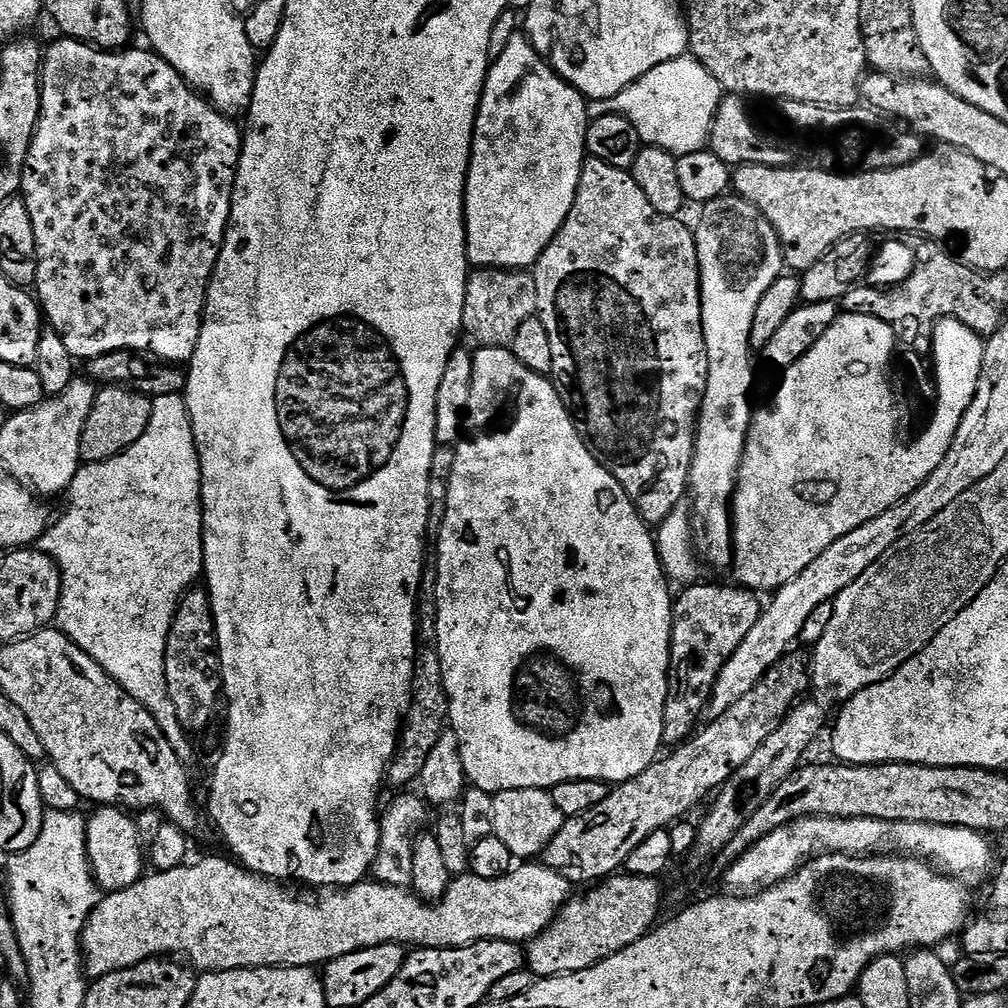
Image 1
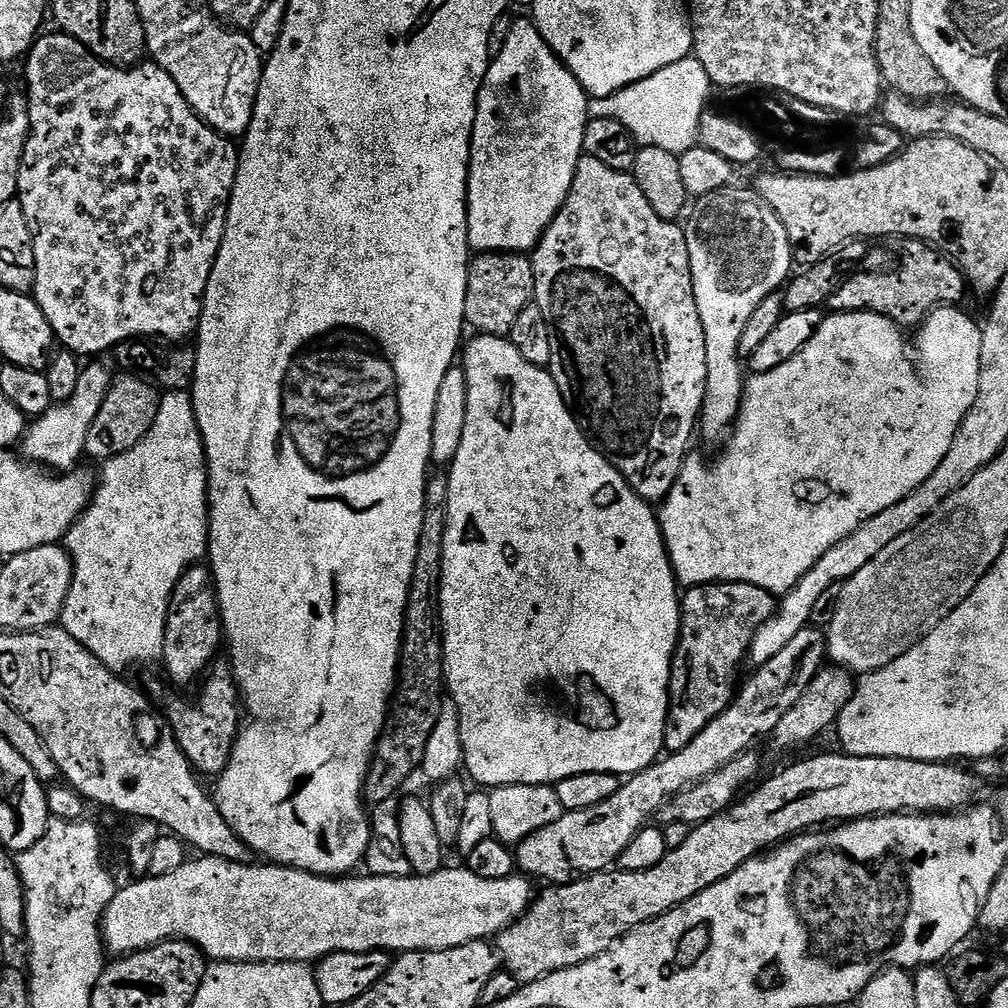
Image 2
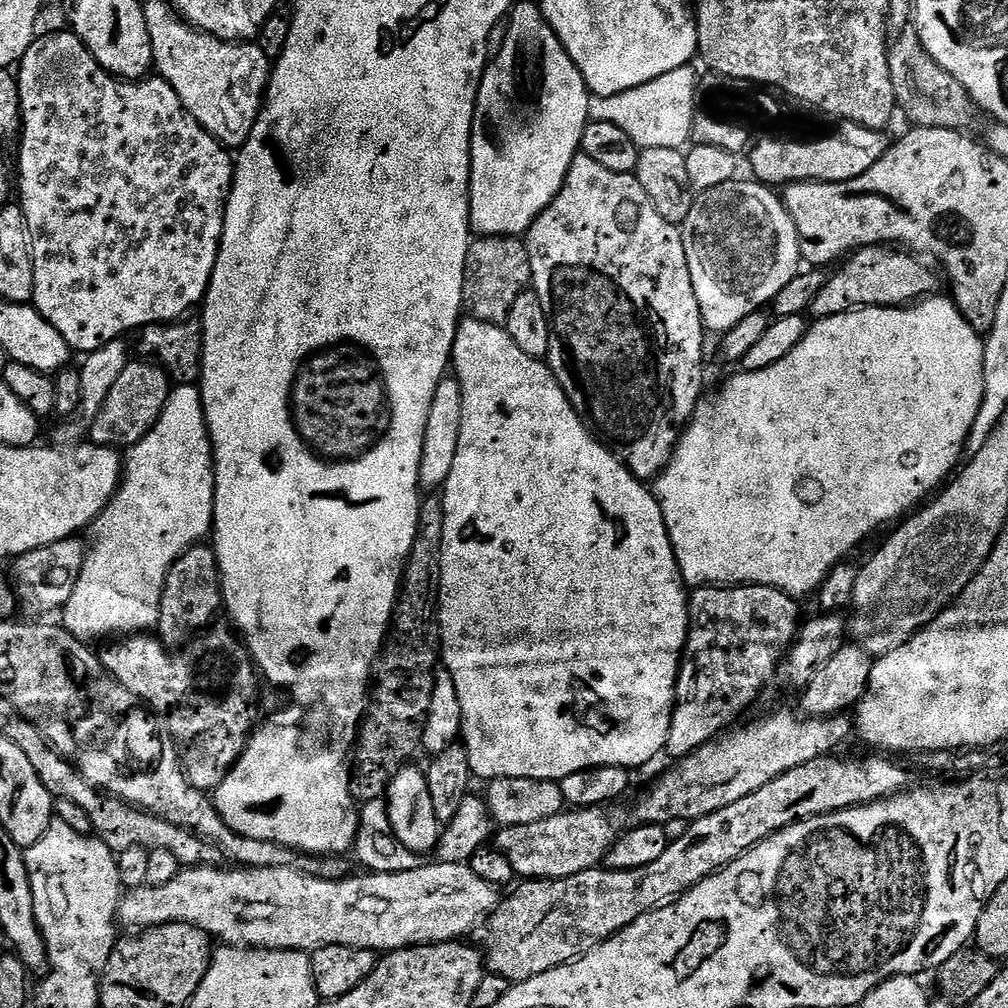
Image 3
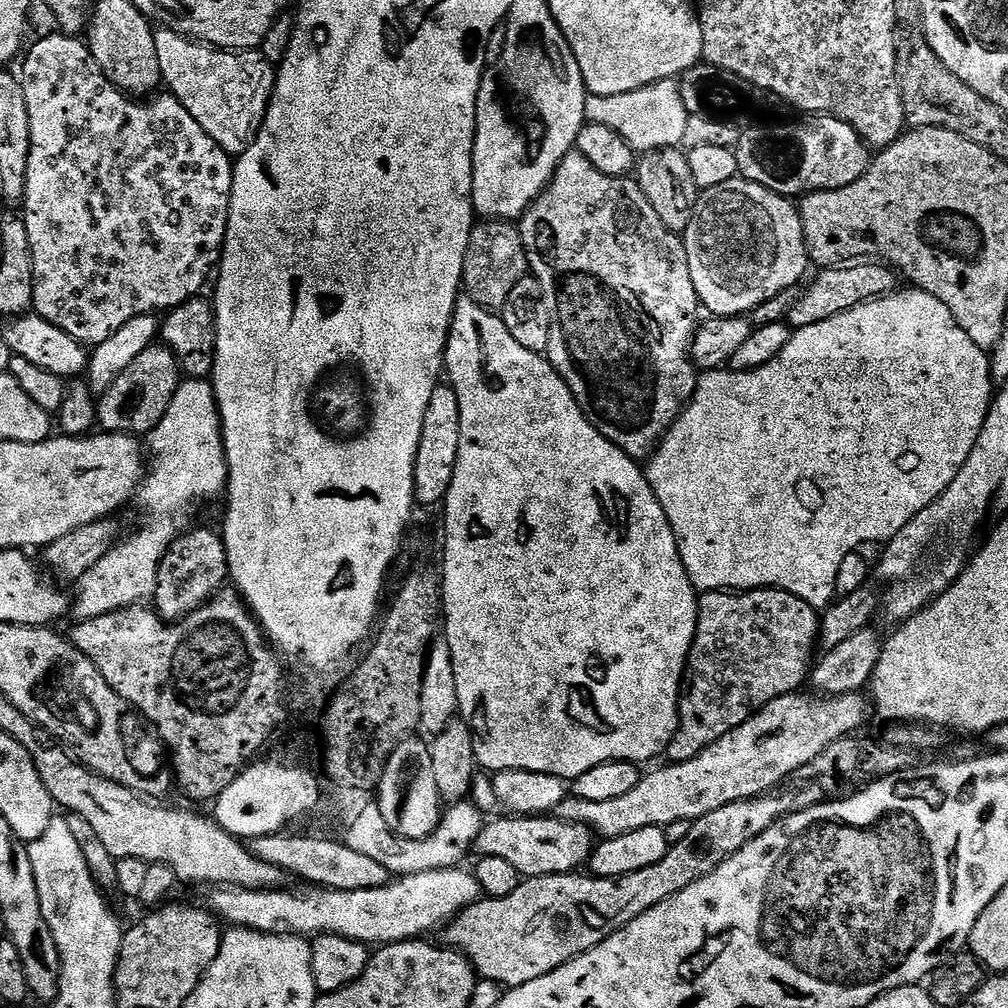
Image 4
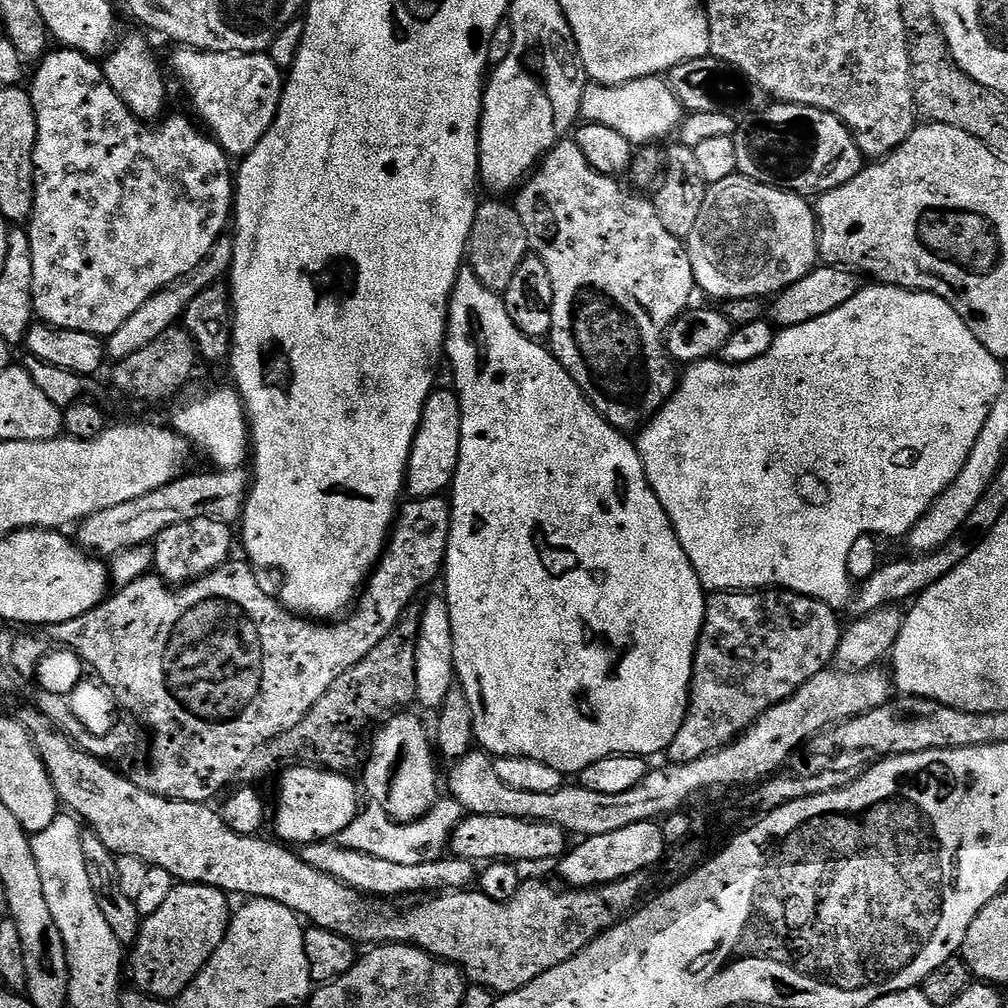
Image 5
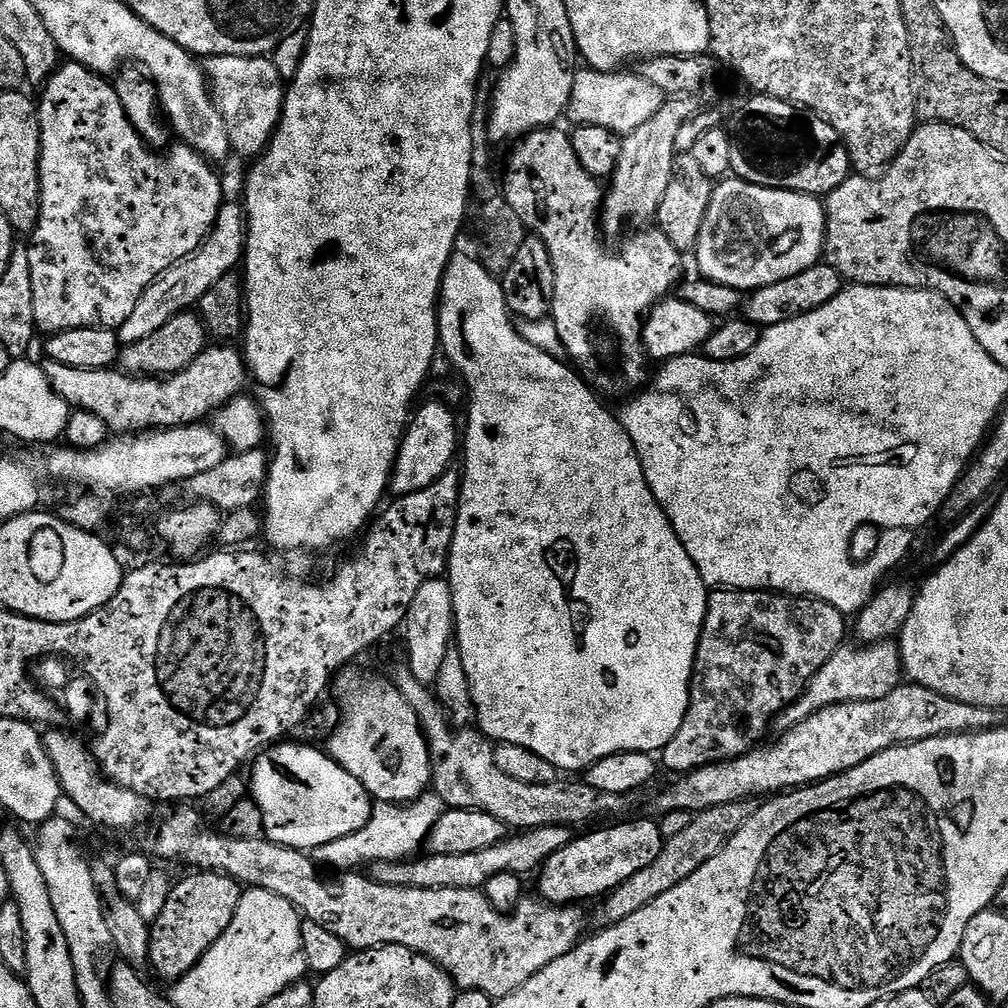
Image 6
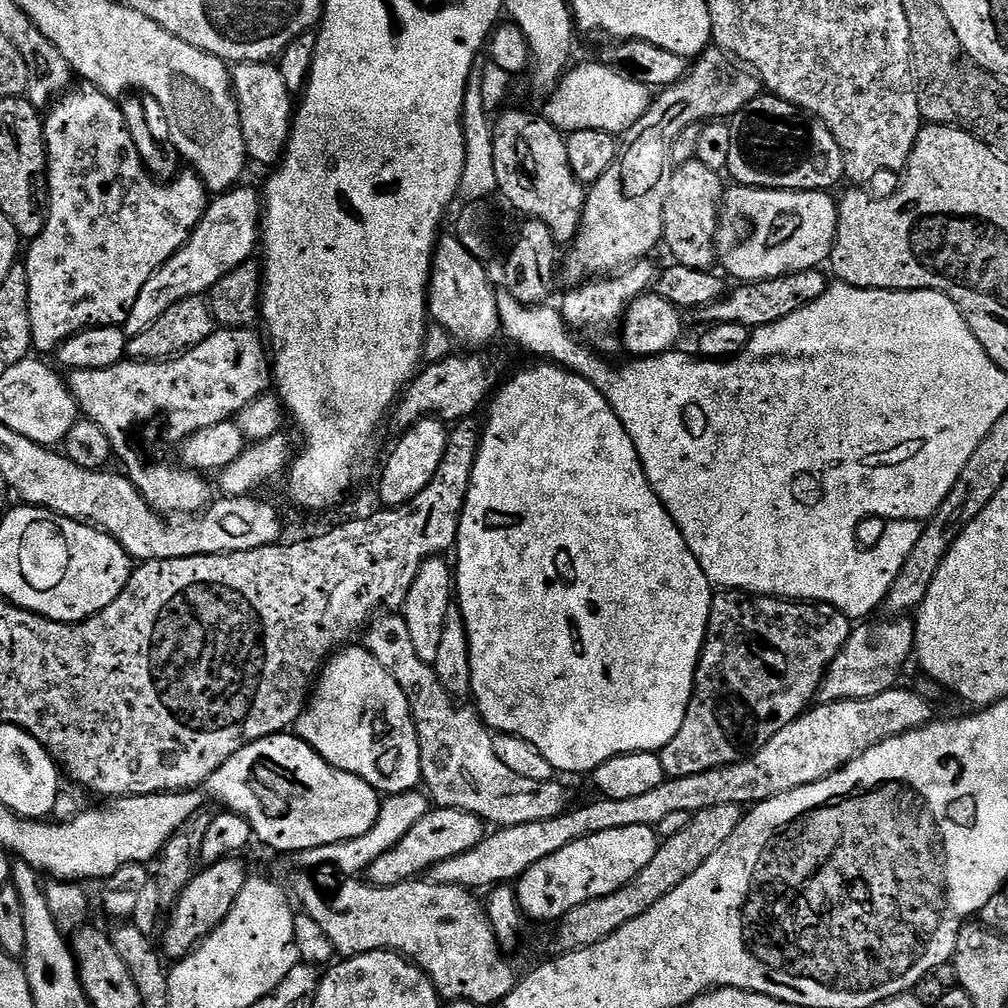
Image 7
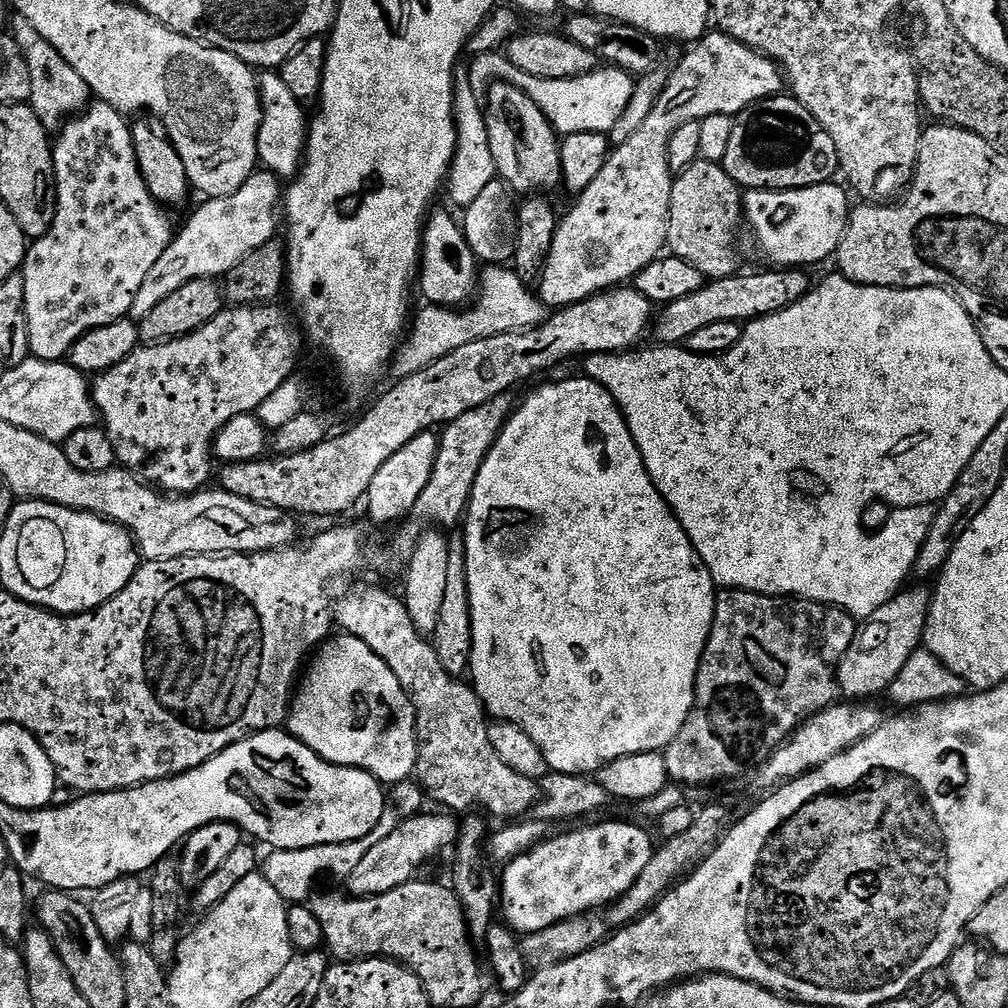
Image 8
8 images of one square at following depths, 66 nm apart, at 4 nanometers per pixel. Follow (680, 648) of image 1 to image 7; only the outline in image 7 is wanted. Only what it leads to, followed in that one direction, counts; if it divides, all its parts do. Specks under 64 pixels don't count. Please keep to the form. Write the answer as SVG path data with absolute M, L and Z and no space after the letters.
M735 590L717 591L712 597L708 633L704 639L704 648L700 652L700 661L696 667L696 685L692 688L692 697L688 703L686 718L682 722L682 730L678 730L678 734L674 734L674 738L669 744L660 749L658 753L664 767L665 777L689 776L690 774L702 774L706 770L725 768L731 764L748 760L758 750L762 750L762 746L766 746L766 742L770 742L770 738L774 738L774 734L778 734L778 730L790 726L790 722L794 722L798 717L803 716L809 708L813 707L824 675L828 673L828 667L832 665L834 658L842 650L842 646L846 646L853 627L853 621L829 604L797 602L795 600L785 600L779 596L753 596L747 592L737 592Z

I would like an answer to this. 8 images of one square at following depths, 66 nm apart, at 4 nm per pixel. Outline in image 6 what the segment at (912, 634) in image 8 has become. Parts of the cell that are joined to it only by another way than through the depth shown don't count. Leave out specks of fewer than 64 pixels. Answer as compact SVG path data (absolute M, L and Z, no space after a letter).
M881 642L867 646L855 646L856 648L848 647L841 646L832 655L830 662L826 662L826 666L822 666L822 670L814 674L814 678L808 683L808 689L776 717L774 724L777 729L779 727L780 730L793 728L796 724L802 723L803 720L835 704L870 702L874 698L886 698L890 690L900 687L905 671L904 660L900 657L899 643Z

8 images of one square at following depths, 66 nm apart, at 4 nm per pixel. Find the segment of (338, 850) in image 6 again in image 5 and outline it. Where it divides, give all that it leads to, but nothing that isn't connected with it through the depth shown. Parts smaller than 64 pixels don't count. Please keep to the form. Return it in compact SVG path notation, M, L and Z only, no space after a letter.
M451 798L437 799L435 806L420 820L411 824L398 824L391 820L377 804L369 803L356 813L354 822L346 826L338 837L340 847L346 850L358 850L362 854L374 854L374 858L386 858L386 862L398 862L401 866L418 866L431 860L439 860L451 845L456 827L465 818L463 806Z

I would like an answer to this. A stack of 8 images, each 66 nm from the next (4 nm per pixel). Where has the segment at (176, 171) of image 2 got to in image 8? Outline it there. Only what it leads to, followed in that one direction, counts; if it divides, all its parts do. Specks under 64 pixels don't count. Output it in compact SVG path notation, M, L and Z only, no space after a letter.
M93 103L83 114L69 119L59 129L55 137L52 157L54 158L54 170L56 171L56 213L54 222L48 233L40 240L31 241L28 253L24 259L22 275L24 278L24 314L28 327L28 351L37 360L63 361L71 353L72 348L82 339L87 332L92 332L102 326L110 326L114 322L125 319L131 313L134 306L134 297L138 295L142 282L146 282L146 274L154 267L154 262L162 258L162 254L170 246L174 237L174 228L168 221L169 213L161 205L156 203L150 194L142 174L138 170L136 155L134 154L134 142L132 141L132 129L129 121L121 113L115 112L108 104Z

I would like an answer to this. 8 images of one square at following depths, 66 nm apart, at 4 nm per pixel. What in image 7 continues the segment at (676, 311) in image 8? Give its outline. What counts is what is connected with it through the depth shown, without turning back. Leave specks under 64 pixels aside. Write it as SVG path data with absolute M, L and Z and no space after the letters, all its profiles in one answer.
M811 268L801 272L788 272L784 276L769 280L737 283L736 289L733 292L732 289L725 291L722 299L707 304L705 308L695 309L694 316L700 326L734 322L738 326L746 326L749 330L782 322L782 318L790 318L790 314L802 310L802 306L810 306L810 302L822 298L830 283L829 277L824 277L822 273L820 268Z

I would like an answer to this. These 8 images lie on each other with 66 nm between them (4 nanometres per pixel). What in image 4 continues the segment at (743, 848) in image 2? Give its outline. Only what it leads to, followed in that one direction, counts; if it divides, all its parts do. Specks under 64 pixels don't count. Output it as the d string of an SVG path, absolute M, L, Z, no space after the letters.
M796 782L793 788L788 787L755 796L752 800L739 800L730 806L722 806L722 810L714 810L693 820L690 834L682 838L682 842L669 847L662 862L654 862L654 866L646 866L646 870L638 870L625 876L580 876L584 874L563 872L553 876L529 876L521 879L514 894L506 894L506 898L481 898L453 916L443 929L443 943L462 953L479 979L499 984L504 990L521 988L526 982L534 982L534 978L542 978L558 970L558 966L589 952L591 948L634 922L638 914L646 914L646 910L658 906L658 902L669 900L674 894L686 890L686 886L694 883L699 876L710 874L718 866L722 866L726 858L742 850L746 842L758 838L762 830L774 826L774 822L792 812L801 812L815 804L823 804L826 799L826 793L823 792L825 789L816 782Z

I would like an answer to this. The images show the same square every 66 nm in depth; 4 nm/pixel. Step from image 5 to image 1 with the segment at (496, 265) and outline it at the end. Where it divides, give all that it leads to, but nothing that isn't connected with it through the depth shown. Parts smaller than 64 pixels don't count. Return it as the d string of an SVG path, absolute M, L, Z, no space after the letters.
M476 268L469 275L462 310L462 328L485 348L507 348L526 318L538 313L538 286L532 272L515 268Z

